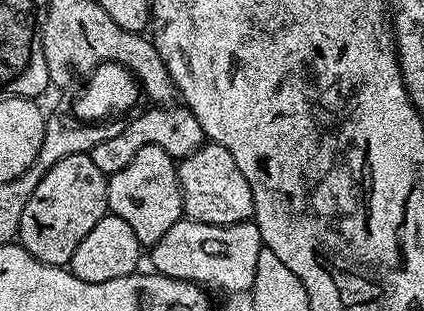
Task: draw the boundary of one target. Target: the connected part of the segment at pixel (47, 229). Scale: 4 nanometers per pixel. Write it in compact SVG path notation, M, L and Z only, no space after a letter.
M84 152L72 154L68 158L60 158L56 166L52 166L44 175L43 181L36 187L34 196L28 198L23 213L20 214L17 239L32 258L36 258L45 264L56 264L59 266L69 265L72 254L76 254L76 246L84 242L88 230L100 222L100 218L107 215L106 207L106 181L108 177L100 170L96 170L96 162Z

